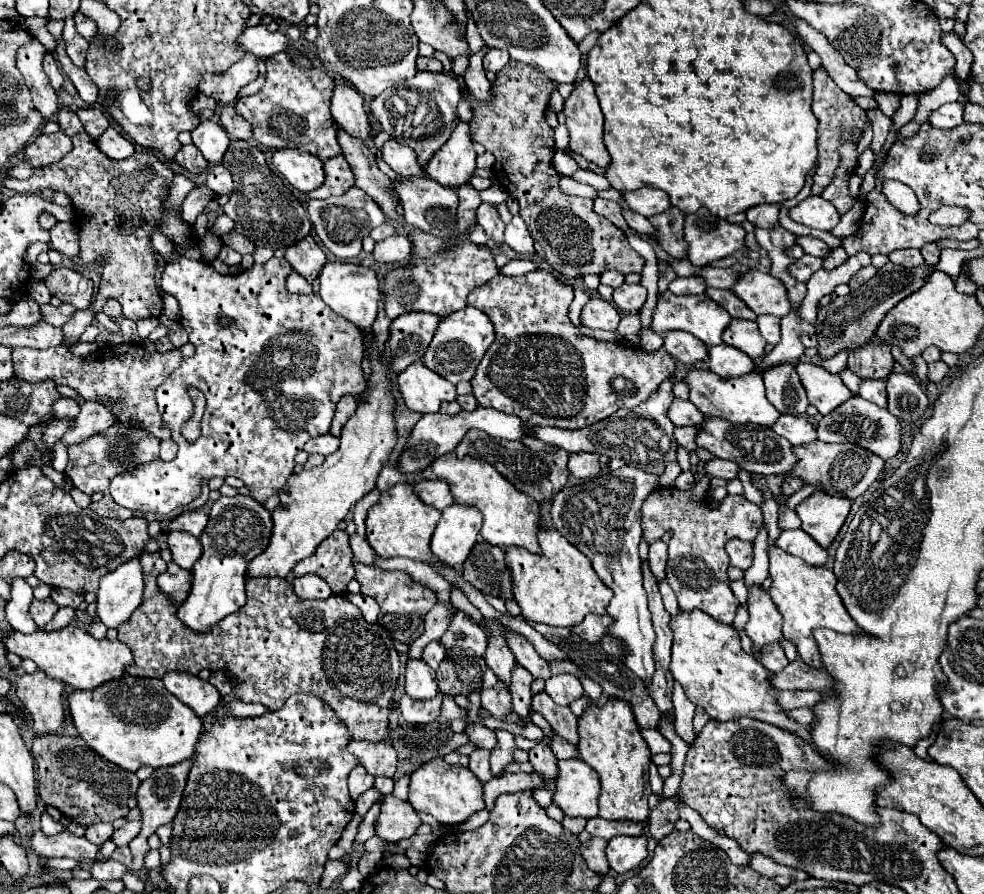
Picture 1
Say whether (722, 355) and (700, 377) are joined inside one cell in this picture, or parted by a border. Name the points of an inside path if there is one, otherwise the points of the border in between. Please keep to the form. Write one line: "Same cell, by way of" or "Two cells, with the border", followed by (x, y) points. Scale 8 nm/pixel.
Two cells, with the border (705, 365), (712, 372), (715, 372), (715, 375), (721, 376), (723, 379), (739, 378), (745, 376), (746, 374), (750, 374), (750, 372), (754, 371)

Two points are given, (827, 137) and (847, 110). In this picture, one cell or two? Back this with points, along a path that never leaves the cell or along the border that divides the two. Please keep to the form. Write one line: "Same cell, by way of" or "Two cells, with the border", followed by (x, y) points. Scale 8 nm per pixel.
Same cell, by way of (833, 122)

